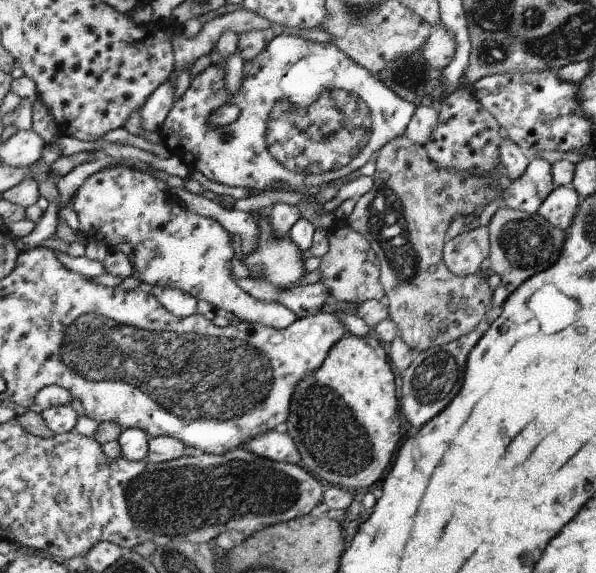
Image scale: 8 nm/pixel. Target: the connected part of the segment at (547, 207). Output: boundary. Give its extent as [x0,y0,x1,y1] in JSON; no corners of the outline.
[537,183,580,232]

